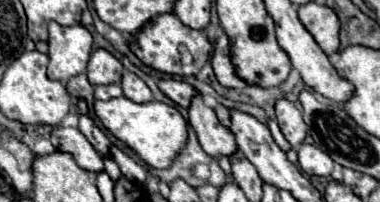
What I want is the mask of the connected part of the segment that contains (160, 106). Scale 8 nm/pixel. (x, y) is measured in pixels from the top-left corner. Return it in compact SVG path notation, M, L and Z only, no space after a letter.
M124 96L110 98L106 102L94 100L94 114L100 118L102 126L112 136L116 136L116 140L126 144L140 156L140 160L144 160L152 168L168 168L188 140L186 120L174 106L168 106L164 102L152 100L146 104L136 104Z

